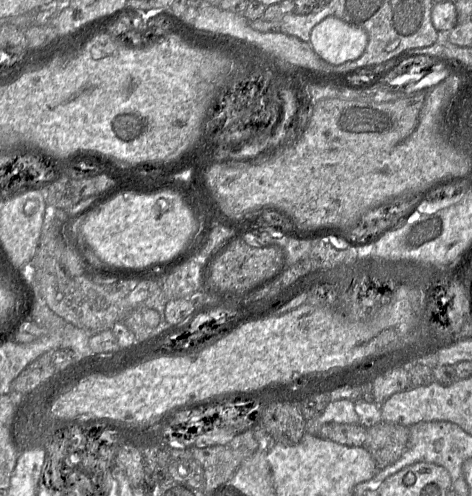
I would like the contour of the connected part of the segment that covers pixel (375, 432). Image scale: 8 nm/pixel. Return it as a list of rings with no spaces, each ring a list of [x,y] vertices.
[[[381,421],[367,428],[363,447],[370,452],[379,470],[394,464],[403,455],[409,438],[409,427]]]

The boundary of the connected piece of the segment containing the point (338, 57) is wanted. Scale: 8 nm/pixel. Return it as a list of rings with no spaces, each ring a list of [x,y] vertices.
[[[328,16],[310,33],[310,46],[325,62],[341,65],[358,59],[368,44],[367,33],[334,16]]]

